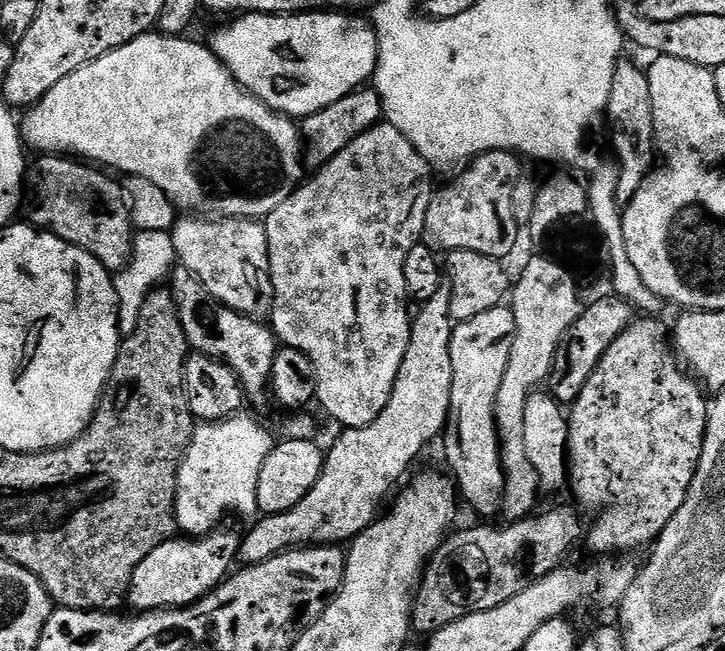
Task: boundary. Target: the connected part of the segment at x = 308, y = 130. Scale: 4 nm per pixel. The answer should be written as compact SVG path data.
M361 86L355 92L346 94L346 98L338 98L338 102L330 102L322 110L303 117L299 121L298 131L302 137L302 164L305 169L319 170L331 162L358 134L366 134L376 124L384 120L384 107L375 87Z

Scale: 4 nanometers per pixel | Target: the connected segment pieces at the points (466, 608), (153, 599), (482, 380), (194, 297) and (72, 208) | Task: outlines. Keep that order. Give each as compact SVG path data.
M552 508L541 516L536 515L529 514L522 520L504 526L508 528L464 528L461 532L453 531L424 565L412 602L411 631L431 634L442 630L442 626L450 626L450 622L458 622L458 618L466 618L466 614L494 610L494 606L502 606L506 598L514 598L514 594L521 592L526 585L561 567L567 561L564 559L575 546L576 539L579 536L581 539L580 520L568 508Z
M221 526L199 538L173 538L162 542L158 550L150 550L133 570L126 600L133 604L136 612L187 608L189 604L196 604L228 579L234 568L232 563L237 563L240 554L241 539L239 531Z
M501 306L485 310L475 318L459 321L453 327L450 338L450 366L454 370L454 382L450 386L450 410L448 423L442 433L444 456L448 459L447 471L458 489L459 495L480 516L492 516L501 511L504 502L504 468L500 465L500 442L494 418L494 402L498 398L498 386L502 386L502 374L510 362L510 350L516 337L516 323L511 307Z
M183 266L173 267L170 273L170 291L176 299L176 309L180 315L180 325L188 339L188 347L193 353L223 360L224 364L238 378L244 395L249 401L264 404L270 400L266 389L272 378L274 358L278 351L275 332L267 323L244 316L221 304L200 284L200 279Z
M44 154L39 159L36 164L36 197L26 216L27 223L53 232L58 238L86 250L109 272L121 272L132 258L134 239L132 213L125 189L121 185L119 188L107 176L107 171L79 159L65 158L60 154Z

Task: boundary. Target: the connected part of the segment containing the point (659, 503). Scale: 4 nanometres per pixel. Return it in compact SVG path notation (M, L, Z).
M636 318L629 324L627 330L620 335L606 350L606 354L598 362L594 374L582 386L582 394L570 406L568 417L568 475L567 483L572 483L572 492L576 495L576 500L584 508L593 508L597 512L596 521L592 524L592 529L587 529L586 540L596 551L596 554L632 554L635 548L651 545L662 534L662 530L678 514L682 502L686 502L686 494L690 490L690 482L694 482L696 467L702 454L704 445L704 435L708 425L708 405L709 397L704 397L705 389L681 365L670 347L670 332L663 328L656 321L656 318Z

